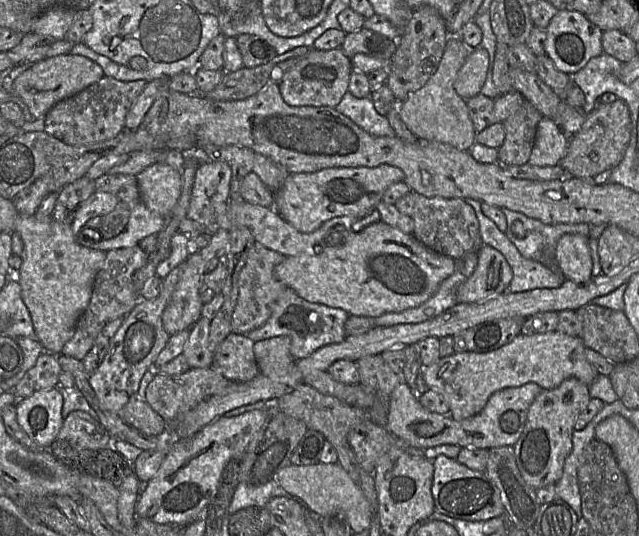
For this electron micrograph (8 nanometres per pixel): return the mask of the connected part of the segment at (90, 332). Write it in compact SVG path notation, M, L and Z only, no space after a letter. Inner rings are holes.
M139 245L106 252L104 264L94 280L90 302L77 322L73 337L63 346L62 354L83 360L104 326L110 321L126 317L130 313L141 300L140 294L133 284L133 275L147 263L148 257L149 254L143 251Z

